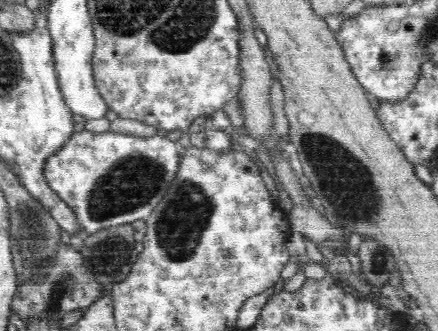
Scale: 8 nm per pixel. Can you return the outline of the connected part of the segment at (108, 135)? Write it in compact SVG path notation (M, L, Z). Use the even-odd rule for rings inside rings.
M116 131L75 132L44 164L44 178L69 207L80 225L81 236L146 219L165 197L181 159L177 142L167 137L120 134Z

